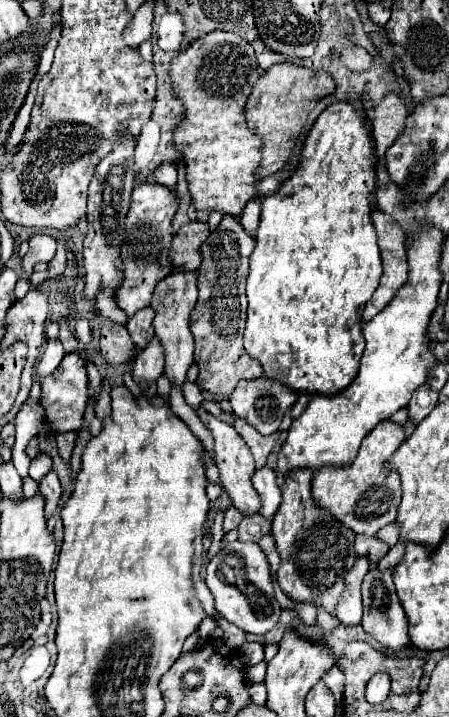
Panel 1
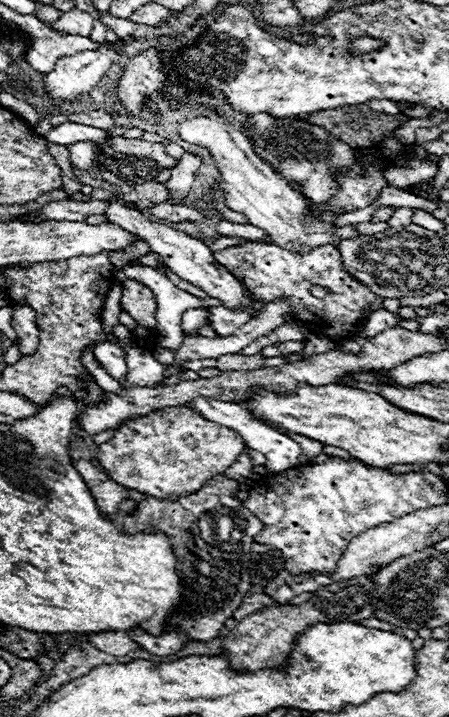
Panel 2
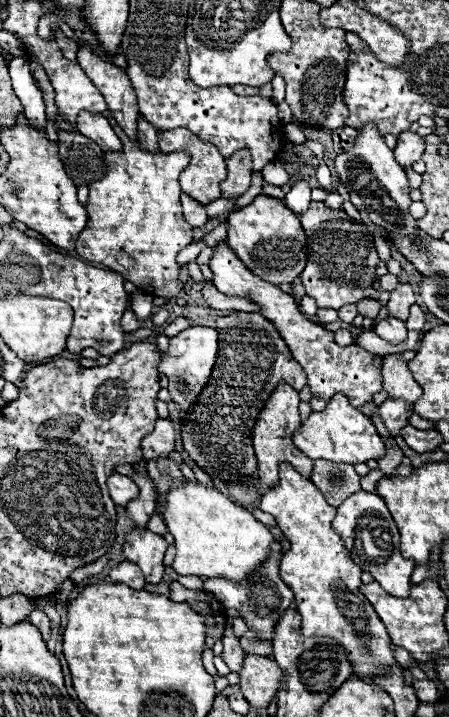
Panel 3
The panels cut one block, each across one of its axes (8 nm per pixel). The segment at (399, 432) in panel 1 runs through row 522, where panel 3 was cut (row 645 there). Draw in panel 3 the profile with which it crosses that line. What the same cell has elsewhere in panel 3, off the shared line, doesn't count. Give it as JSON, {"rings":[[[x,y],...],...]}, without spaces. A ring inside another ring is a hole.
{"rings":[[[288,462],[280,464],[280,482],[278,482],[278,486],[266,490],[258,508],[262,512],[272,514],[276,518],[280,530],[284,532],[284,536],[290,540],[290,550],[284,552],[284,556],[280,560],[280,578],[294,592],[294,600],[296,600],[298,612],[302,616],[302,634],[304,636],[328,636],[328,638],[334,638],[336,642],[340,642],[344,646],[344,650],[348,652],[354,672],[360,678],[370,678],[374,674],[388,672],[390,666],[396,664],[392,650],[390,650],[392,642],[388,638],[388,632],[384,630],[384,624],[380,622],[380,618],[376,618],[372,604],[358,590],[362,584],[360,582],[362,570],[350,560],[350,556],[344,548],[342,536],[336,534],[332,528],[332,518],[336,516],[336,508],[332,508],[326,502],[324,494],[308,478],[298,474],[294,470],[294,466]]]}

